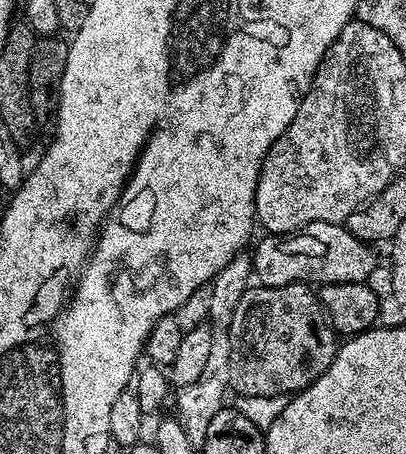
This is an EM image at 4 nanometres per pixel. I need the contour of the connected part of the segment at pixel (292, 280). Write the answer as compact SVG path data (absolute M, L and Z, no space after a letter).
M307 223L307 227L297 229L294 233L286 233L280 237L277 235L262 236L262 241L251 249L252 276L260 284L271 287L283 287L284 285L307 285L320 287L331 283L359 283L368 282L369 276L377 269L377 257L372 253L366 242L360 241L351 231L341 223Z

